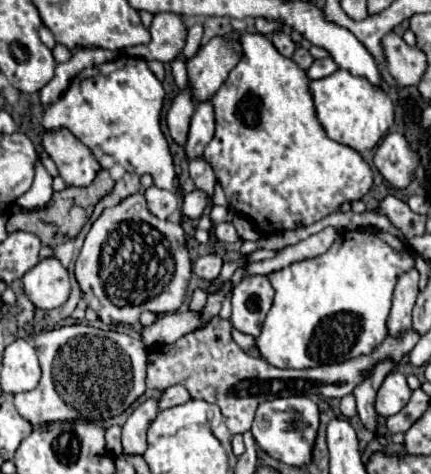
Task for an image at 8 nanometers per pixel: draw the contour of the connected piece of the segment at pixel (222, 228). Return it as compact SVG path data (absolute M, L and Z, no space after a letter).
M220 223L216 227L216 237L222 243L236 243L236 241L240 241L240 237L238 237L238 233L236 233L232 223Z

